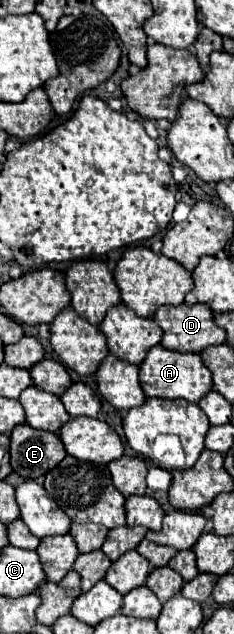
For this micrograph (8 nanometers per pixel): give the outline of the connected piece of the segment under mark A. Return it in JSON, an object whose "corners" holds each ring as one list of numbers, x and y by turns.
{"corners":[[156,345,148,351,148,357,140,365,140,383,146,397,162,397,162,399,186,399,190,403,198,403,206,393,212,391,212,373,204,365,200,355,186,355,168,351,162,345]]}

